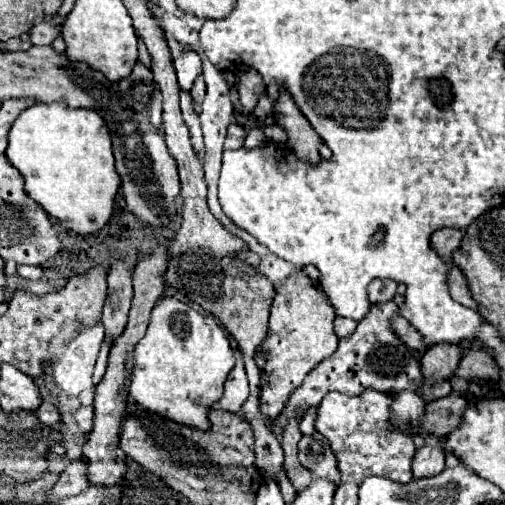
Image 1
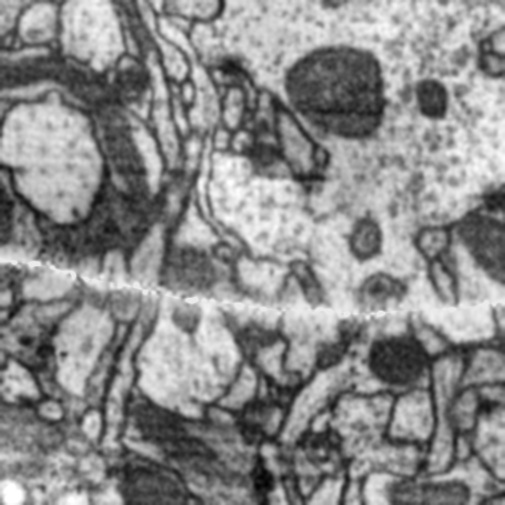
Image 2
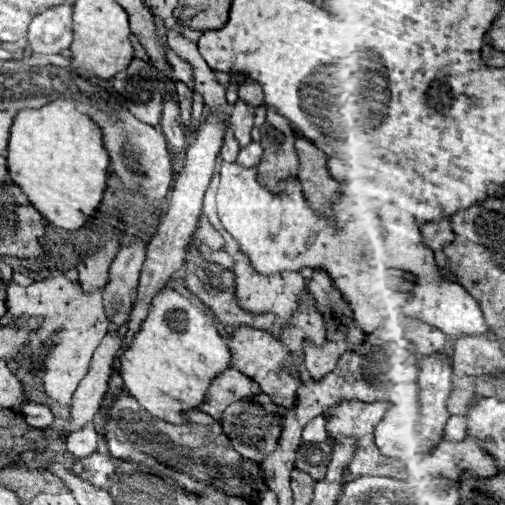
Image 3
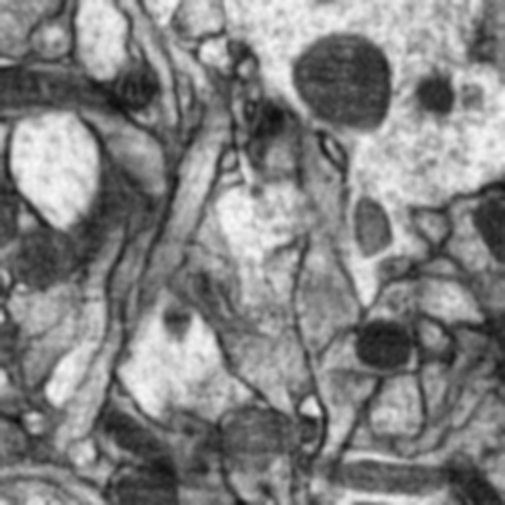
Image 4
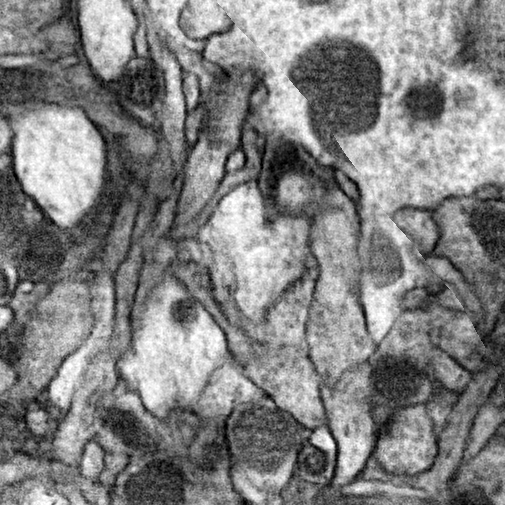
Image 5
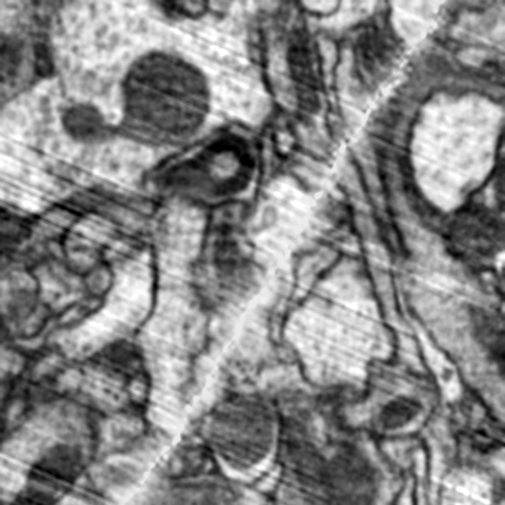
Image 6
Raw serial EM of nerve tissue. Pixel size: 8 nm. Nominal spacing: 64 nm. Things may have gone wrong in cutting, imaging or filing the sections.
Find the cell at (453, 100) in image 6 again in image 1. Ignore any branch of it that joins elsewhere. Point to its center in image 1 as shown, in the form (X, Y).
(66, 154)

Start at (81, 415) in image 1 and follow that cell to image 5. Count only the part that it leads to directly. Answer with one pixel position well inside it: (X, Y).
(91, 461)

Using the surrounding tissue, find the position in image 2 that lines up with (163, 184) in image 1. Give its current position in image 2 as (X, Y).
(154, 183)

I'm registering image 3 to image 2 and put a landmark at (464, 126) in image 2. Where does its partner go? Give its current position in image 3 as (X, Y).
(471, 118)

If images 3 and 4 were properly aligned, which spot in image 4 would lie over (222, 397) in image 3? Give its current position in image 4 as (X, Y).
(223, 404)

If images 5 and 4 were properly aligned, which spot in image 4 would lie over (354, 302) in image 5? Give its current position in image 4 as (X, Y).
(342, 271)

